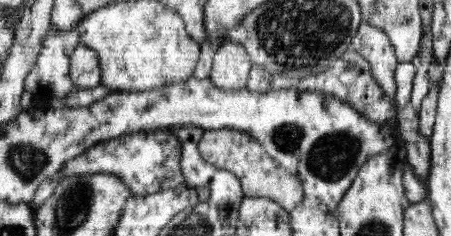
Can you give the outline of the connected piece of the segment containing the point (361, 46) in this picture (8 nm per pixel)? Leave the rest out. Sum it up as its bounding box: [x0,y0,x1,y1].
[350,19,399,111]

